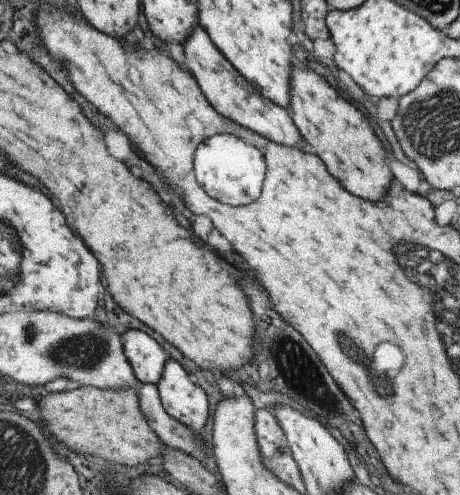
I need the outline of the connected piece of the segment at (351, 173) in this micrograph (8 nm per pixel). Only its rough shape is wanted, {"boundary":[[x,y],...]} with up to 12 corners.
{"boundary":[[293,66],[288,112],[348,192],[396,180],[366,116]]}

